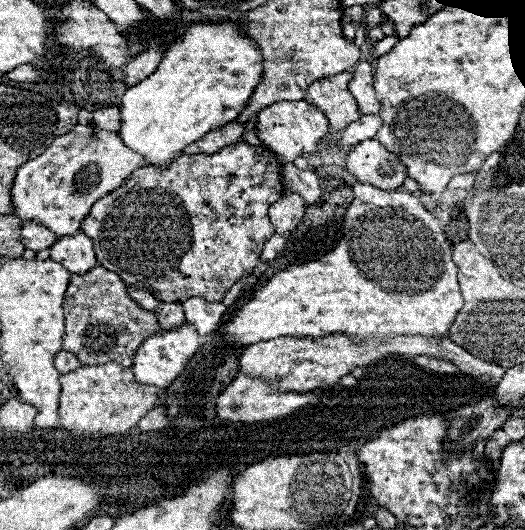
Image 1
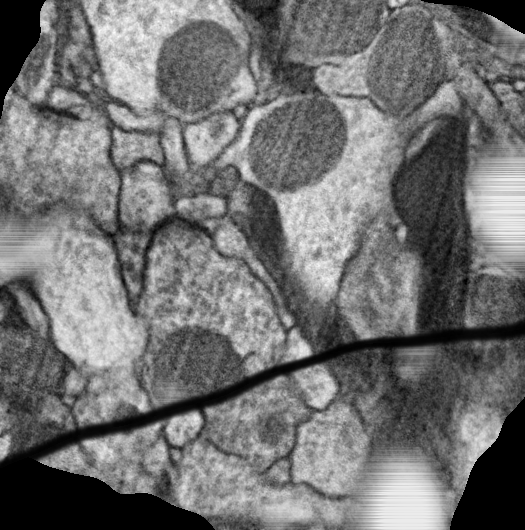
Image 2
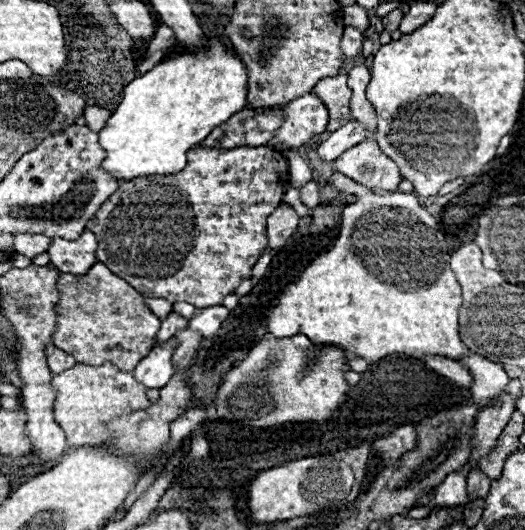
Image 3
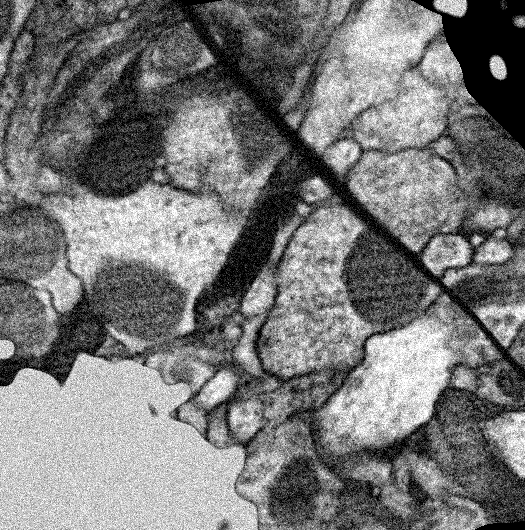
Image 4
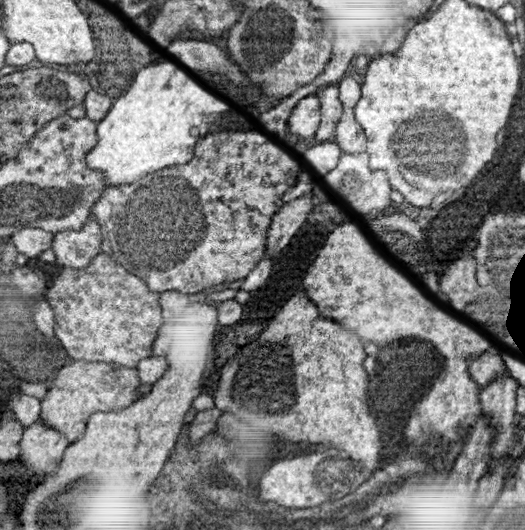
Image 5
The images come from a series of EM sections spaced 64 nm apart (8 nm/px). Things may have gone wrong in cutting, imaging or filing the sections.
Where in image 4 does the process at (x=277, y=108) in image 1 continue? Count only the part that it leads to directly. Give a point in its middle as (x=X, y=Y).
(x=244, y=419)

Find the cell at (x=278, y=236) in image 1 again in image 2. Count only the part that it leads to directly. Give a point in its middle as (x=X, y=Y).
(x=256, y=266)

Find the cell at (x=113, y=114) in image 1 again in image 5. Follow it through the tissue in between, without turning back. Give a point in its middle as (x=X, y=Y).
(x=96, y=106)

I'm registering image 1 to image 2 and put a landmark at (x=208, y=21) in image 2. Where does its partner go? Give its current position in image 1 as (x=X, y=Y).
(x=479, y=126)

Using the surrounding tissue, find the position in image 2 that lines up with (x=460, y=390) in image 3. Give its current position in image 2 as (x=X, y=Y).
(x=450, y=130)

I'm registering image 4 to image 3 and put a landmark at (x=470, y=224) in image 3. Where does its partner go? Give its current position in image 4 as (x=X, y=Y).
(x=69, y=332)

